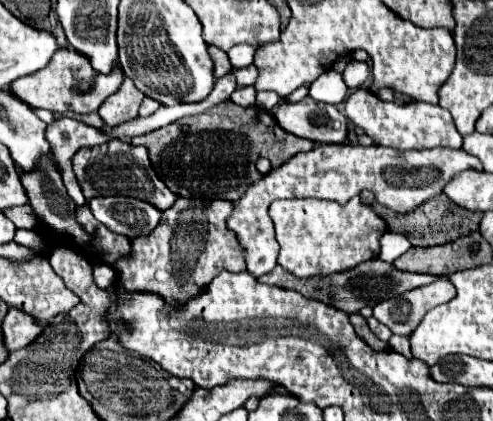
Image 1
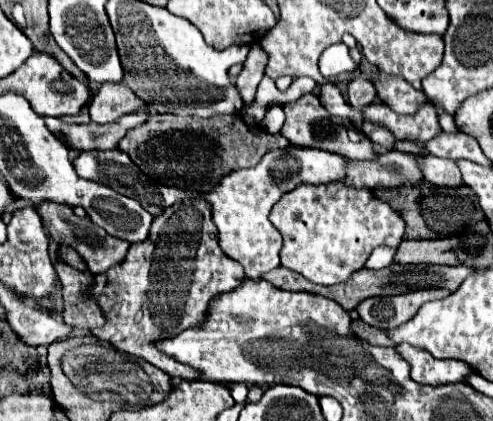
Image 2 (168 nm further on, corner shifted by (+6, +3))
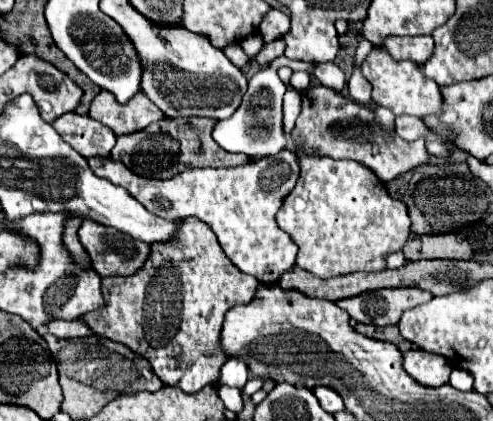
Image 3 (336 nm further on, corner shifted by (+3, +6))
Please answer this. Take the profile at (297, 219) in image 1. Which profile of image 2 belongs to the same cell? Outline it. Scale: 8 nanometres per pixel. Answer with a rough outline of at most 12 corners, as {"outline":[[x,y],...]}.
{"outline":[[300,185],[272,207],[280,265],[336,285],[404,221],[372,191]]}

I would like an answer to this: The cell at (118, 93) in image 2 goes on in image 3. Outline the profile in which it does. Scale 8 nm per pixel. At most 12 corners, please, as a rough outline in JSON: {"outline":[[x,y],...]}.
{"outline":[[101,90],[89,116],[117,136],[139,132],[163,112],[143,94],[119,104]]}

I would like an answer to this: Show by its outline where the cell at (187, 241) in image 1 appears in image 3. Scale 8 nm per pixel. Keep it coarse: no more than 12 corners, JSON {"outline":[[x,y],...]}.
{"outline":[[201,220],[153,244],[83,316],[183,392],[229,360],[225,312],[255,298]]}

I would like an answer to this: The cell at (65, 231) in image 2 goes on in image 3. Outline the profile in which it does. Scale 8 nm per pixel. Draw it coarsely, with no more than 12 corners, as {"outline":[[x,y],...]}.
{"outline":[[93,220],[79,240],[99,276],[131,276],[151,244]]}

